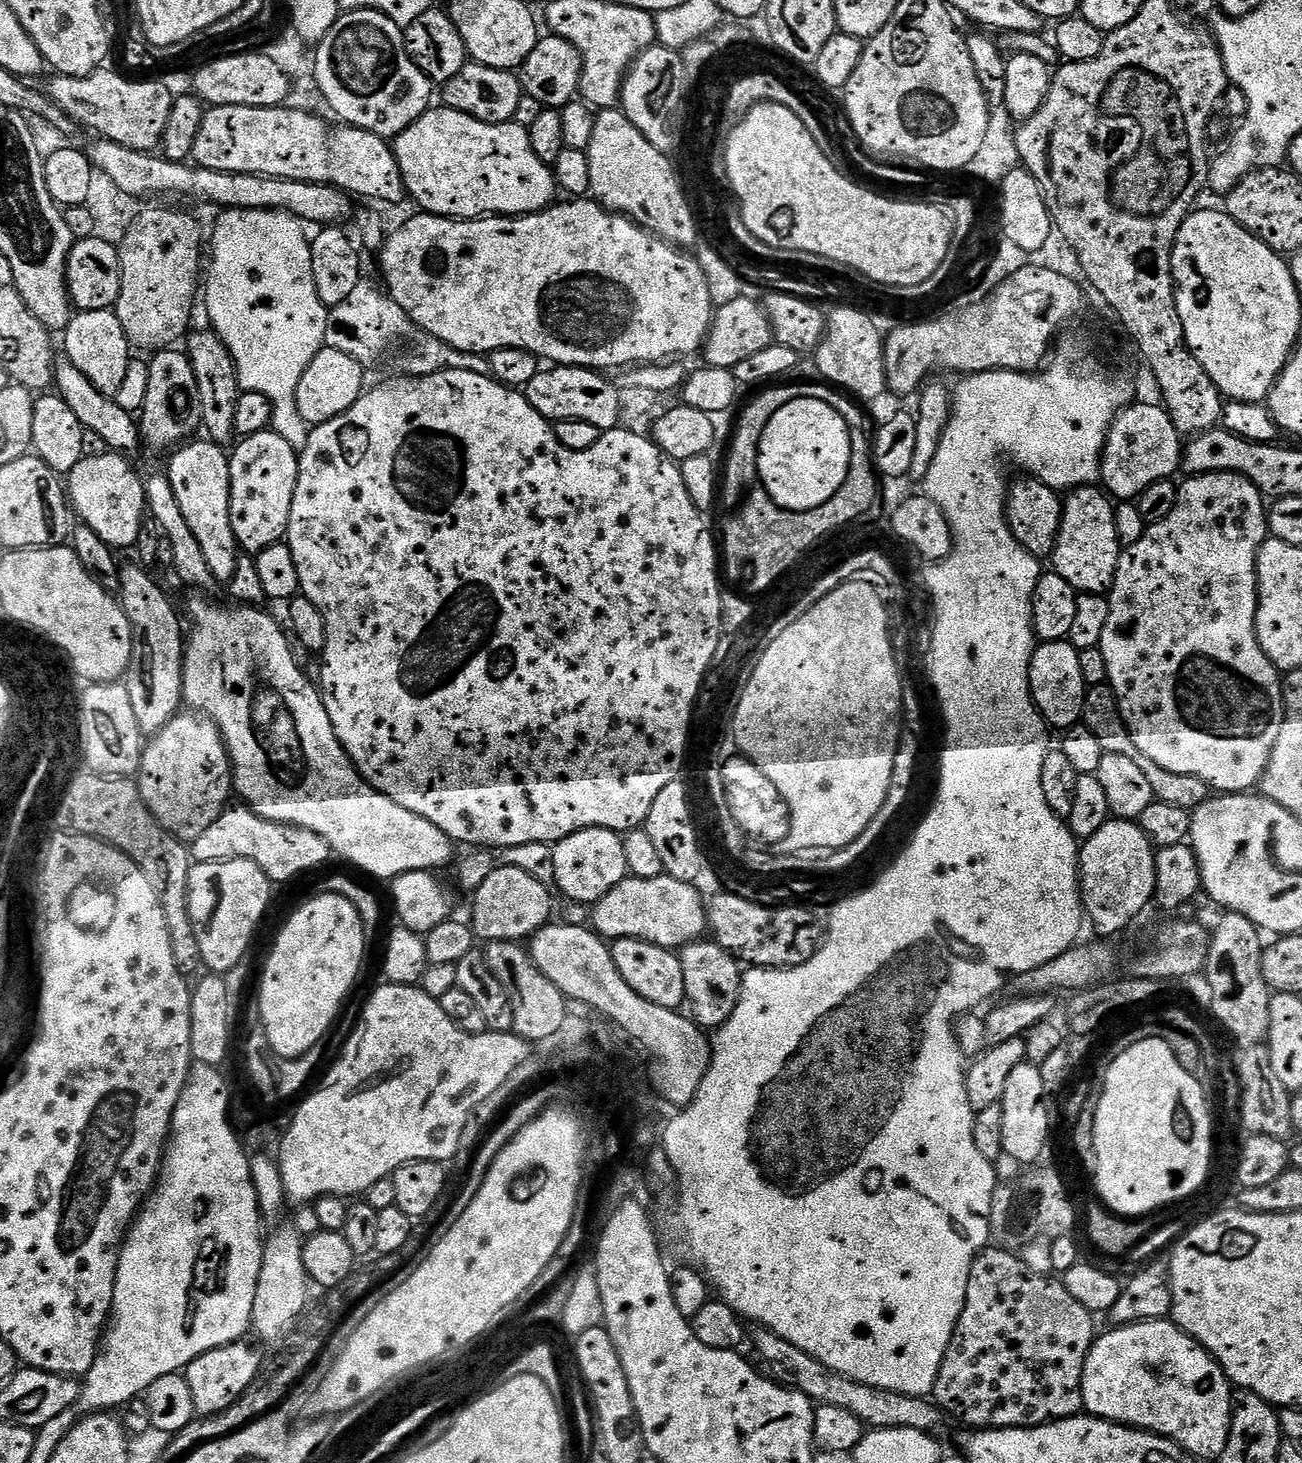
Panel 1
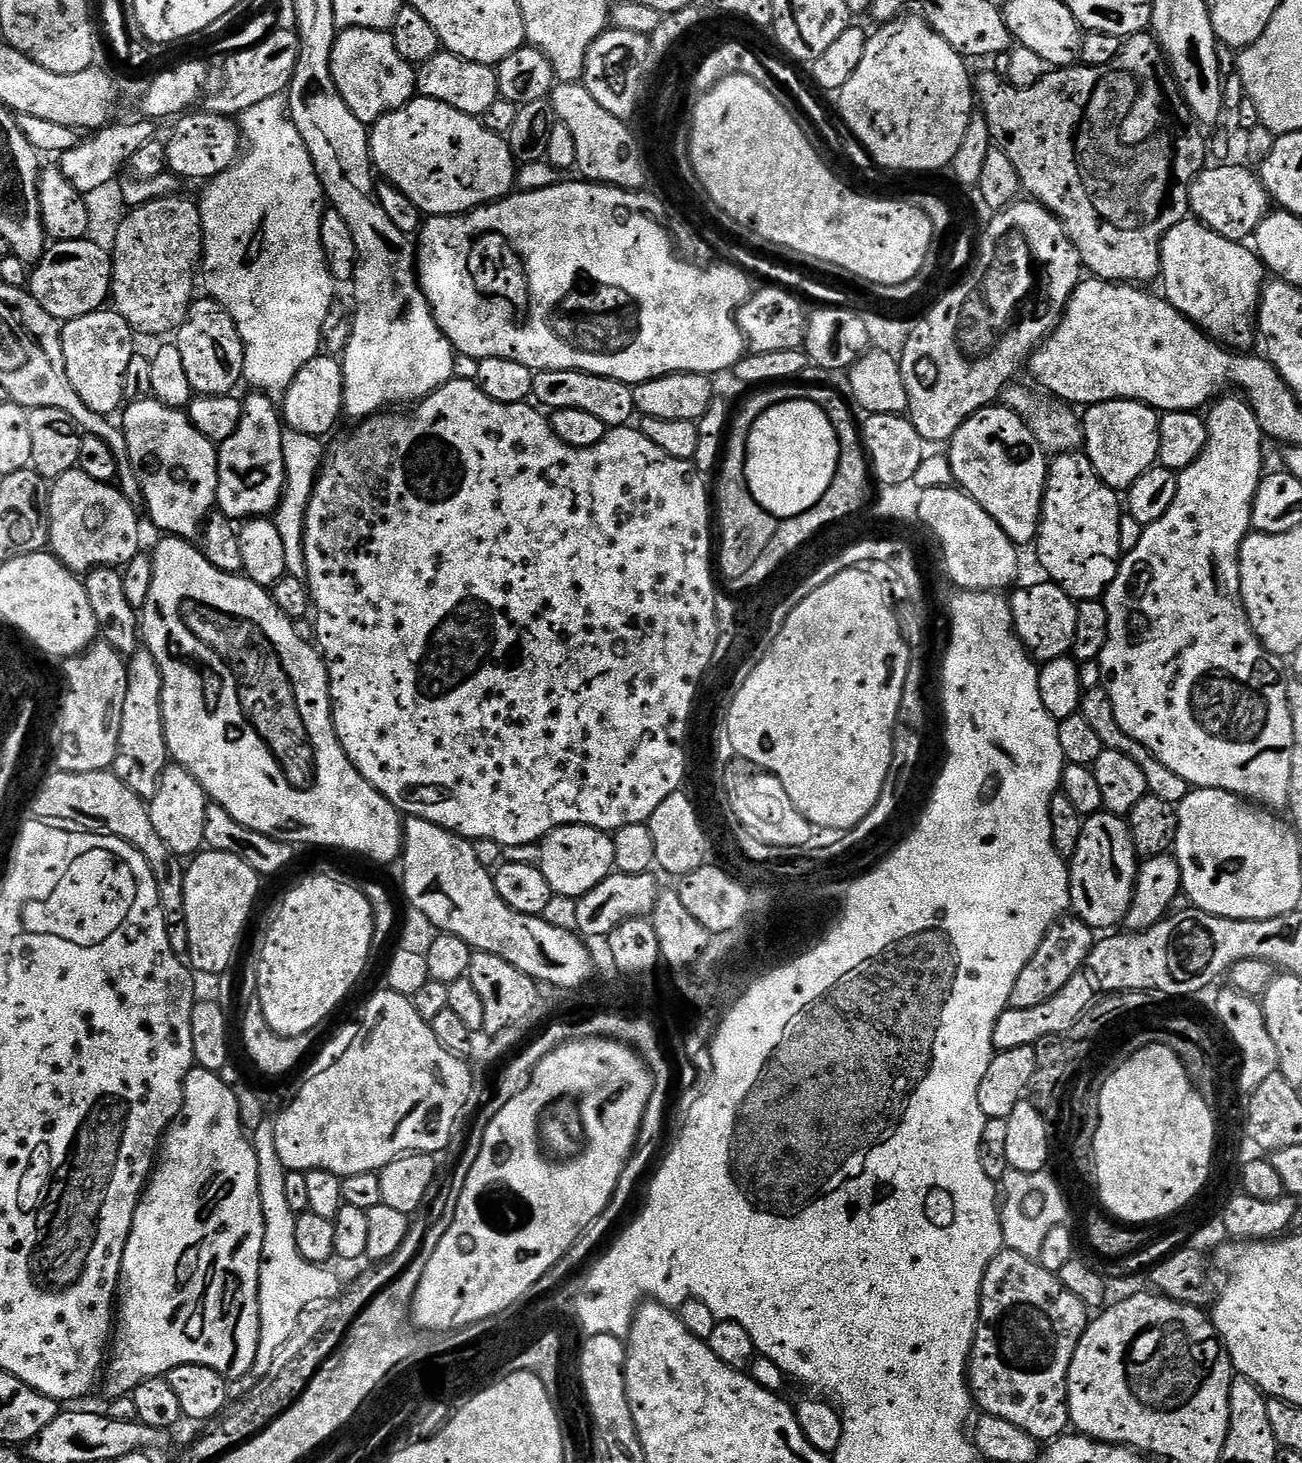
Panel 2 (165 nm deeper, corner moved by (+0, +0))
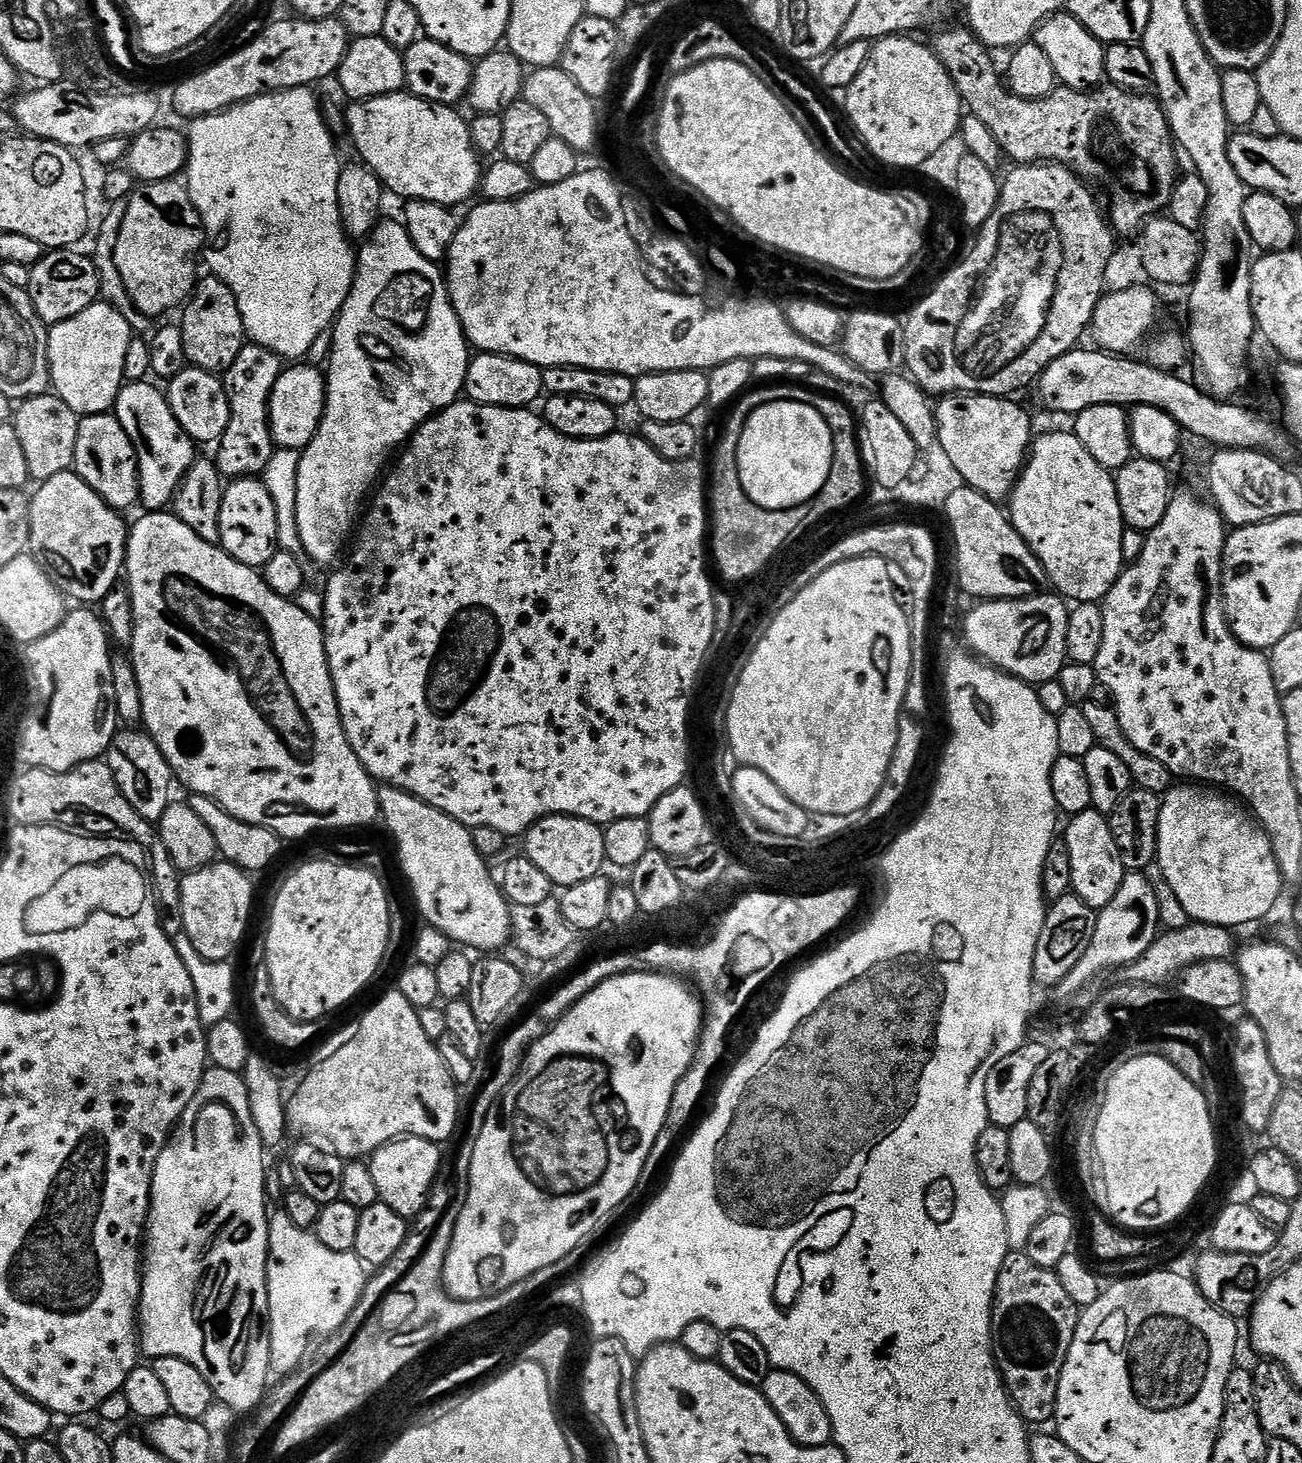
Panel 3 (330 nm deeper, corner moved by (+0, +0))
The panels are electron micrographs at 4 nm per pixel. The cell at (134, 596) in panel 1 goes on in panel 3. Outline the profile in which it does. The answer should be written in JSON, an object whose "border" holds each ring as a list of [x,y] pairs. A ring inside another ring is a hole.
{"border":[[[144,730],[117,731],[106,753],[106,763],[110,766],[114,782],[118,782],[118,790],[122,790],[126,802],[130,802],[130,806],[134,806],[134,810],[138,810],[142,818],[158,822],[173,799],[174,777],[171,766],[166,762],[154,738]]]}

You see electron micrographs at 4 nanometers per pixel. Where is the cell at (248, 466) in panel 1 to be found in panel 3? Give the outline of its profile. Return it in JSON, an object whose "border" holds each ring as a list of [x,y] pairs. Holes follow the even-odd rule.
{"border":[[[251,342],[234,358],[234,362],[223,373],[224,389],[230,402],[230,426],[226,434],[218,441],[214,453],[216,467],[225,478],[242,476],[259,477],[266,470],[274,451],[272,431],[268,425],[268,403],[272,397],[272,388],[282,371],[281,357],[270,350]]]}

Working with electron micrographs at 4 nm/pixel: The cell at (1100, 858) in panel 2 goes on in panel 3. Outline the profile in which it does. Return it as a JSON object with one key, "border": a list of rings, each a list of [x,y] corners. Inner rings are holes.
{"border":[[[1089,810],[1071,817],[1067,823],[1068,829],[1062,832],[1062,842],[1070,850],[1072,892],[1082,902],[1086,902],[1086,906],[1097,910],[1104,908],[1112,901],[1114,894],[1118,894],[1118,886],[1122,886],[1125,874],[1122,854],[1118,850],[1118,842],[1114,842],[1108,816]]]}

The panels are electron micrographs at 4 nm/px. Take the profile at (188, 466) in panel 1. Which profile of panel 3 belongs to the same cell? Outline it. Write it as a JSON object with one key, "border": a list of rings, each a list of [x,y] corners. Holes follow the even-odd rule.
{"border":[[[128,382],[121,388],[114,409],[116,421],[134,442],[138,474],[140,475],[139,503],[148,510],[164,510],[173,503],[190,466],[198,458],[198,445],[182,430],[178,418],[168,405],[168,397],[152,382]]]}

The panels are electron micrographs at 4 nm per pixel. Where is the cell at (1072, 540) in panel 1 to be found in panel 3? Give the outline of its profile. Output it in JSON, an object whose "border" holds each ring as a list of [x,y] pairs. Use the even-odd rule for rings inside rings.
{"border":[[[1075,431],[1068,432],[1048,432],[1045,436],[1037,435],[1032,441],[1032,446],[1028,454],[1028,459],[1024,462],[1024,467],[1020,469],[1020,477],[1016,479],[1016,485],[1012,488],[1012,494],[1006,504],[1006,515],[1011,520],[1012,525],[1018,530],[1018,534],[1030,546],[1030,550],[1038,558],[1038,562],[1044,568],[1048,576],[1048,584],[1051,585],[1065,601],[1075,602],[1076,604],[1094,604],[1103,601],[1104,597],[1118,582],[1121,572],[1126,567],[1126,561],[1122,554],[1122,538],[1124,537],[1125,522],[1122,518],[1122,510],[1118,506],[1118,490],[1113,473],[1104,468],[1090,455],[1090,450],[1082,446],[1082,442],[1076,436]]]}

